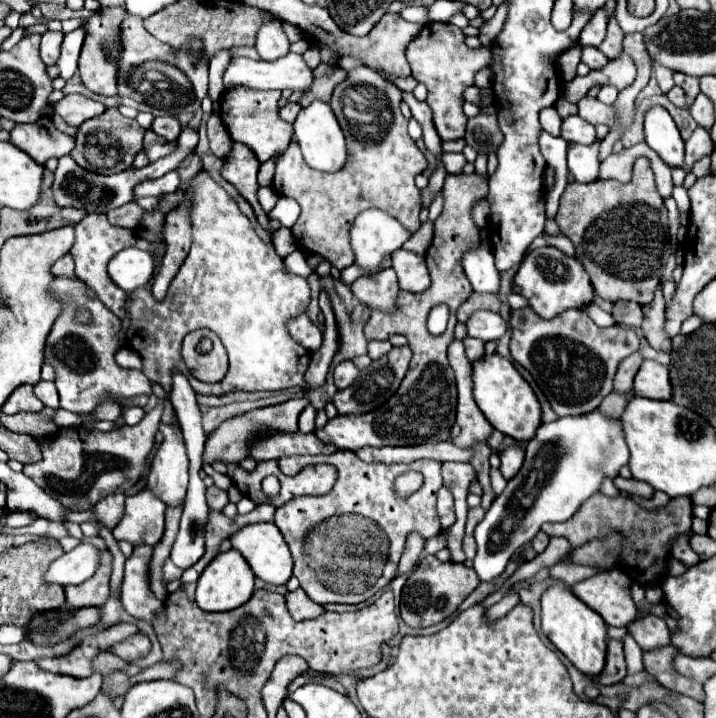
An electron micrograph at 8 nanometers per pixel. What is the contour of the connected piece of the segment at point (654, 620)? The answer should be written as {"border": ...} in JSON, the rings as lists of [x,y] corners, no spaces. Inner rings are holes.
{"border":[[[645,614],[633,620],[631,624],[627,624],[627,634],[631,634],[635,642],[641,646],[641,650],[645,652],[671,644],[671,632],[665,620],[653,614]]]}

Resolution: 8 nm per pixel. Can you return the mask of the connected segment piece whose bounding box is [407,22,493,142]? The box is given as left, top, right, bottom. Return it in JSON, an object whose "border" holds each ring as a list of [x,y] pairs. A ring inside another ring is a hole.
{"border":[[[443,22],[443,24],[425,24],[423,32],[407,46],[407,62],[411,66],[411,74],[417,82],[427,86],[427,104],[433,112],[433,124],[443,142],[463,138],[467,116],[463,114],[463,92],[473,86],[475,74],[491,66],[493,60],[490,47],[469,48],[465,44],[465,34],[461,28]]]}

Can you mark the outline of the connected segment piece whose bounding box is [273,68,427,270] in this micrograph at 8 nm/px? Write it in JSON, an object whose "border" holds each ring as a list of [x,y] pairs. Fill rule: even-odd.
{"border":[[[355,68],[331,96],[331,108],[345,132],[347,150],[351,150],[351,156],[341,172],[331,174],[309,168],[295,140],[289,144],[287,152],[277,158],[273,178],[275,192],[297,200],[301,206],[301,216],[291,228],[299,248],[305,254],[325,256],[337,270],[353,264],[349,228],[361,210],[381,208],[397,218],[409,232],[417,232],[421,226],[421,194],[415,186],[415,174],[425,170],[427,160],[407,134],[407,118],[401,114],[399,104],[401,90],[395,84],[387,82],[369,68]]]}

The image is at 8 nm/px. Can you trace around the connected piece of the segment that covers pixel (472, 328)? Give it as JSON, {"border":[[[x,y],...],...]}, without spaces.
{"border":[[[479,310],[467,320],[467,332],[473,338],[481,338],[485,342],[499,340],[507,332],[507,322],[497,312]]]}

